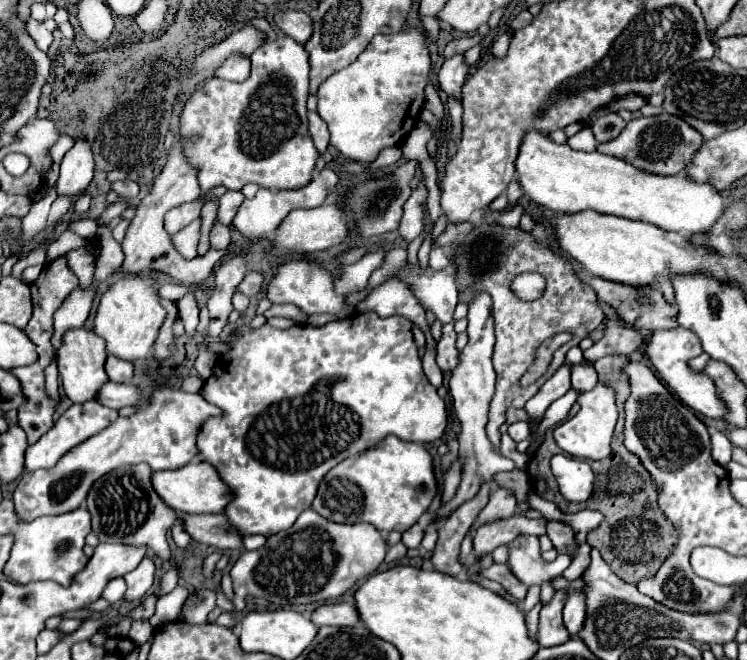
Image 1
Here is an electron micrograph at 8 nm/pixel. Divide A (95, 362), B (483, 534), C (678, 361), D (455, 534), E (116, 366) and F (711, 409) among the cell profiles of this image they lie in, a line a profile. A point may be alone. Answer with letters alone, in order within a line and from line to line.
A
B
C F
D
E

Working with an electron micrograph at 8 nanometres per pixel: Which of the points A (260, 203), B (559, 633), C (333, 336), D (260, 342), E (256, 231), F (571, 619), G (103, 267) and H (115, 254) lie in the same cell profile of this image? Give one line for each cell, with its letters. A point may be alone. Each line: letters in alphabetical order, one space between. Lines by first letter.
A E
B
C D
F
G H

